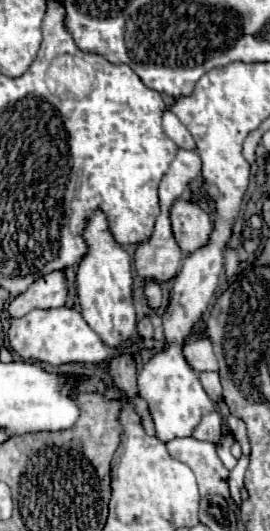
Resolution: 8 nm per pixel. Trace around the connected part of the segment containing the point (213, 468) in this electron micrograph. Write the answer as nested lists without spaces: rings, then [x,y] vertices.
[[[168,441],[166,449],[174,459],[186,463],[194,471],[200,495],[222,495],[230,499],[228,469],[222,465],[216,445],[204,441]]]

